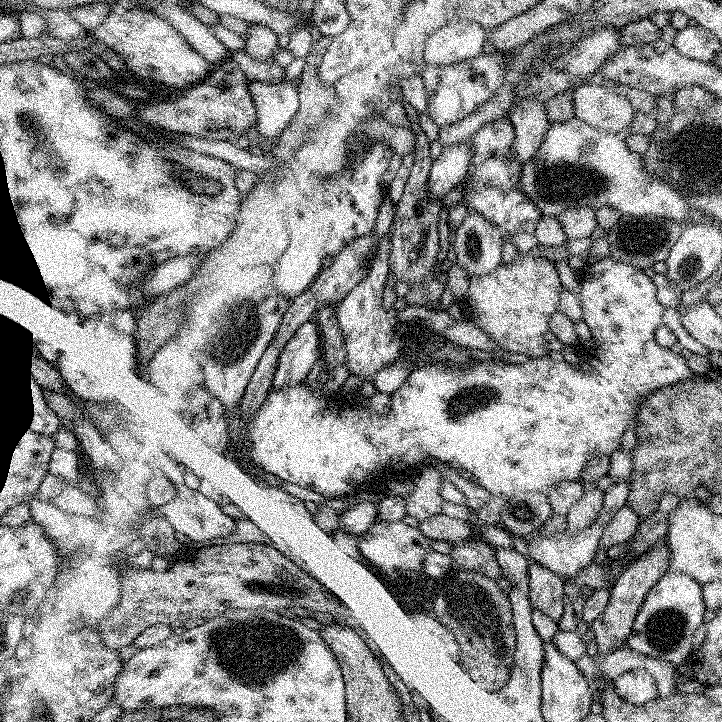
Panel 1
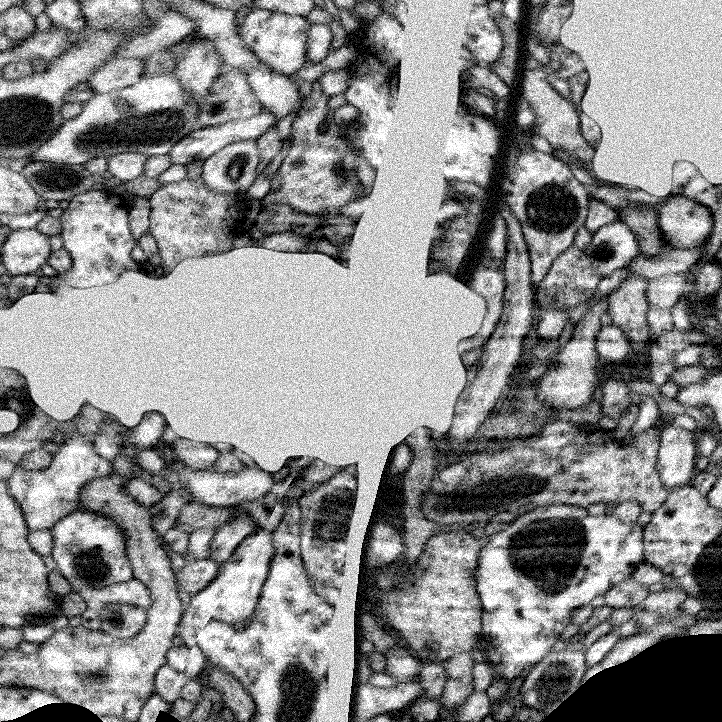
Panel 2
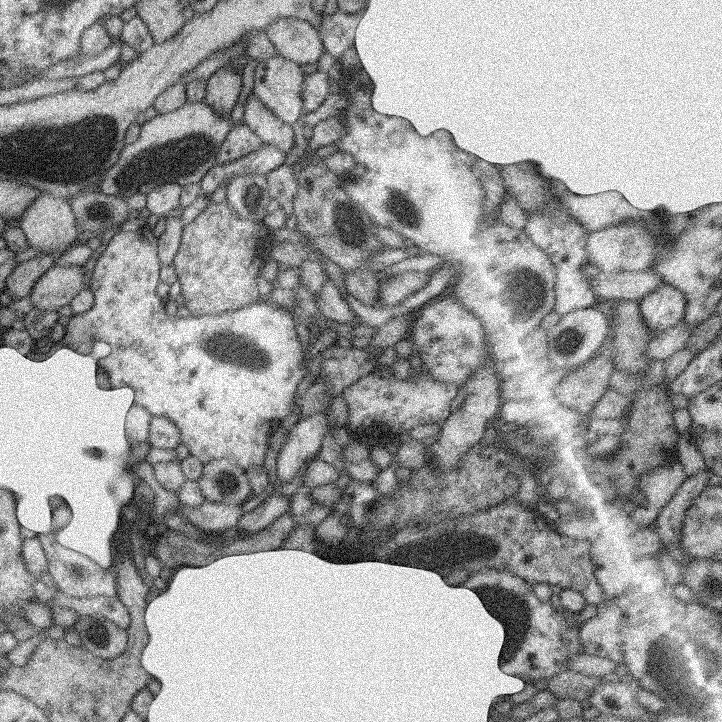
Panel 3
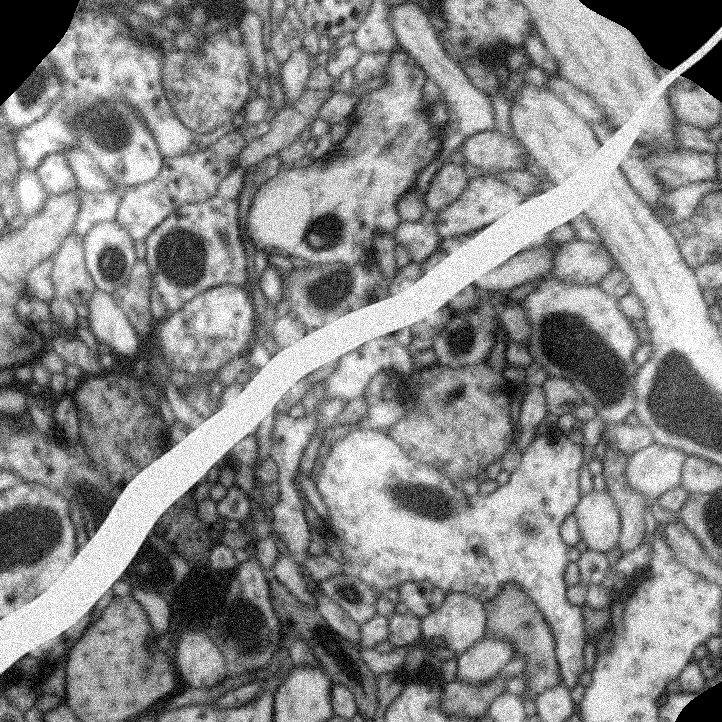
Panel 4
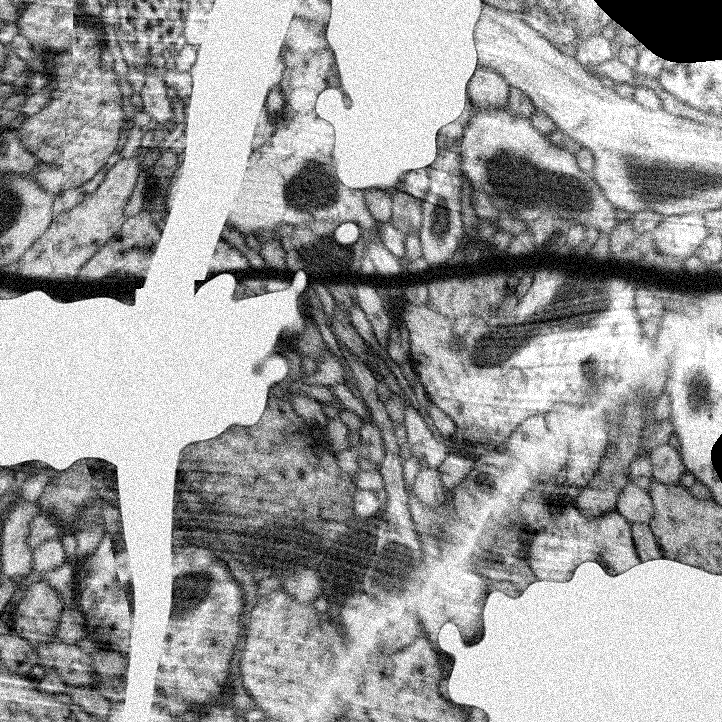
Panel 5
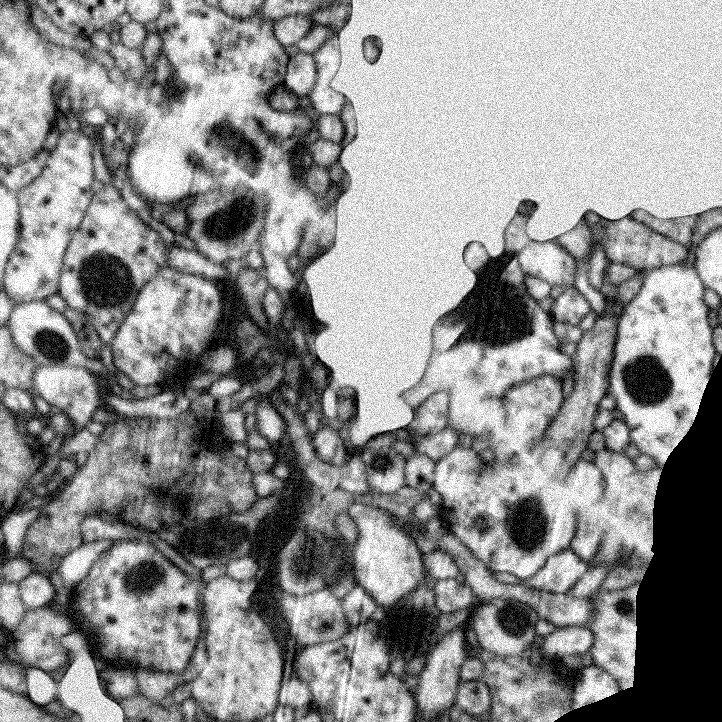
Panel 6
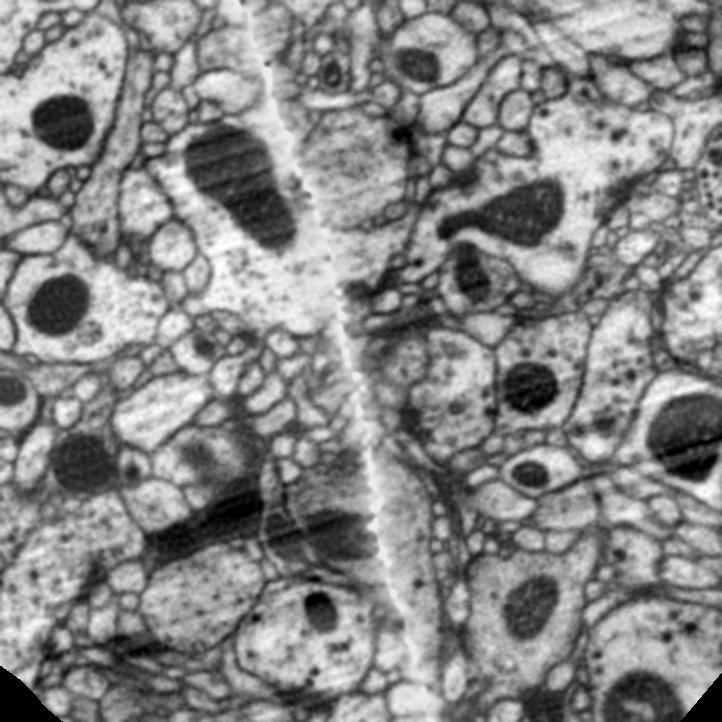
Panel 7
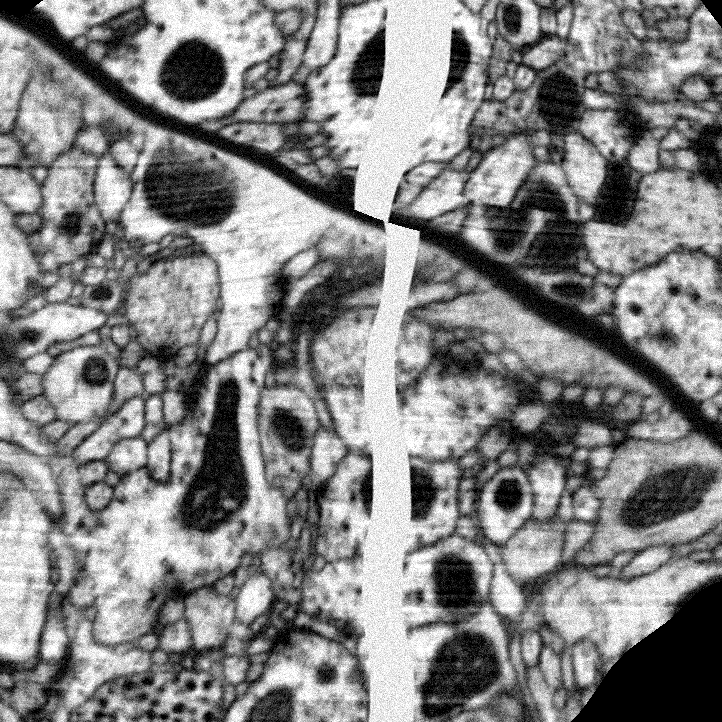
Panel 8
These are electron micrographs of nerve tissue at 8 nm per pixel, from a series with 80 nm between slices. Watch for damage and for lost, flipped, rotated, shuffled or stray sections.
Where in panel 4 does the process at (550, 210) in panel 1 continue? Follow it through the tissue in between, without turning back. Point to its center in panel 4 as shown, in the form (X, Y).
(578, 337)

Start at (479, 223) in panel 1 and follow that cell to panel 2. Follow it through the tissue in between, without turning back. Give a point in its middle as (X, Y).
(233, 168)

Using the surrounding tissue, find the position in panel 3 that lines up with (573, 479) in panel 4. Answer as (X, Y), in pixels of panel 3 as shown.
(107, 261)

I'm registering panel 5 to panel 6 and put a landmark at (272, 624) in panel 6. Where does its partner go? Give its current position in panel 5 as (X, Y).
(341, 625)

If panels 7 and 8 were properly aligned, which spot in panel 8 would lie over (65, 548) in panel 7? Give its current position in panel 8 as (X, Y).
(618, 94)

